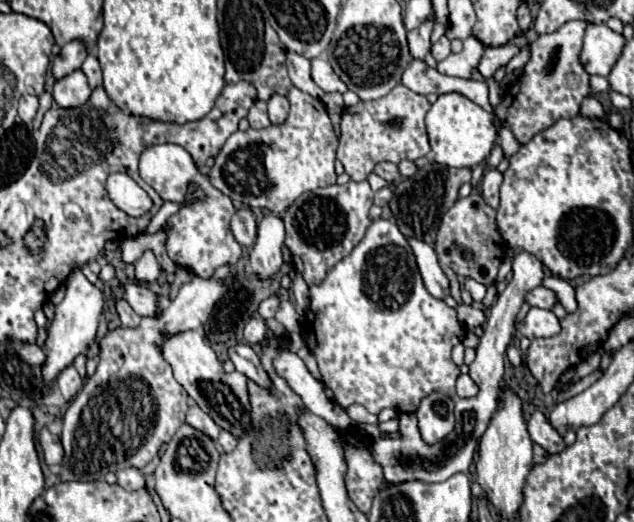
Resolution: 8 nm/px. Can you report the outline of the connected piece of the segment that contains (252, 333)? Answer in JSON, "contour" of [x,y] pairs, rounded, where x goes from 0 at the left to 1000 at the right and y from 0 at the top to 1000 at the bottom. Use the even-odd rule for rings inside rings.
{"contour":[[[397,609],[391,613],[388,628],[385,628],[385,648],[394,659],[413,659],[423,648],[423,632],[420,632],[420,617],[413,609]]]}

